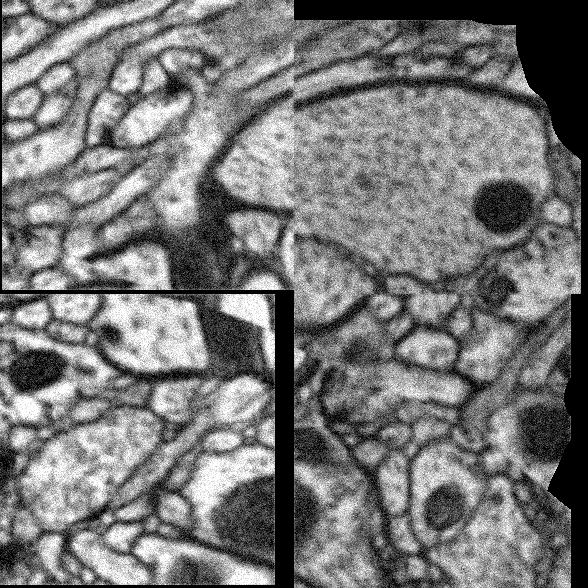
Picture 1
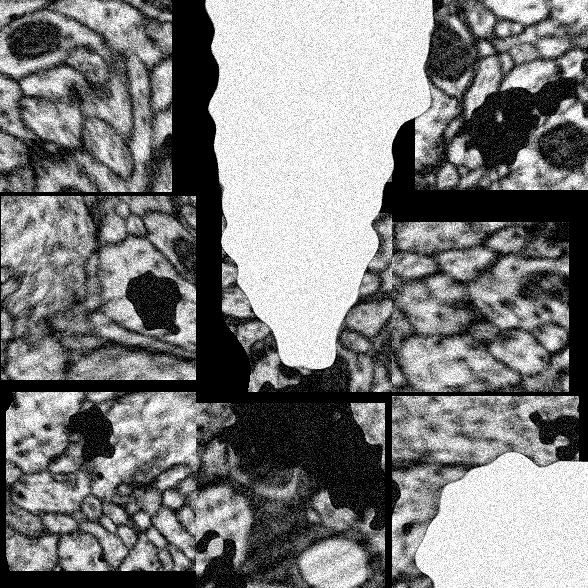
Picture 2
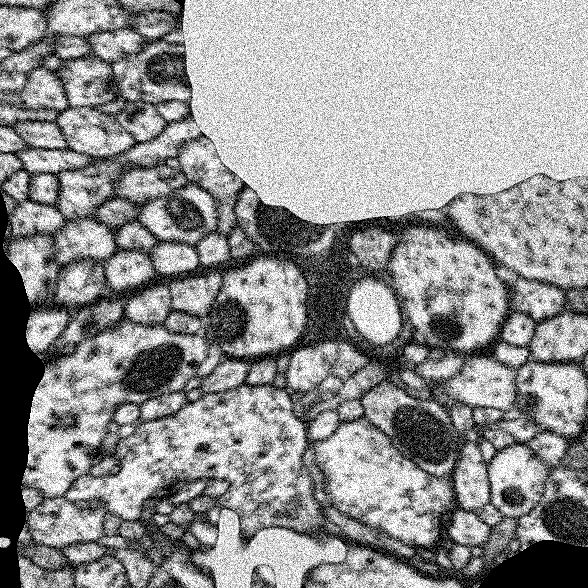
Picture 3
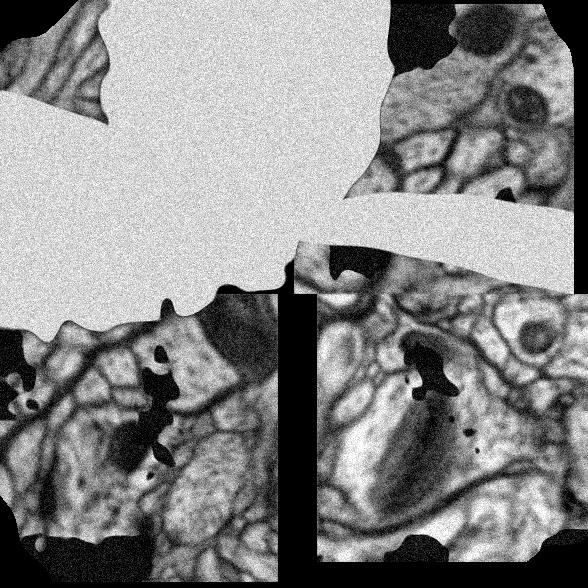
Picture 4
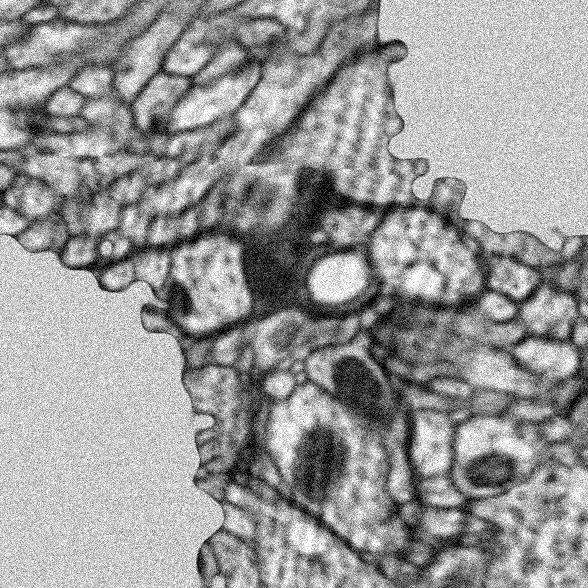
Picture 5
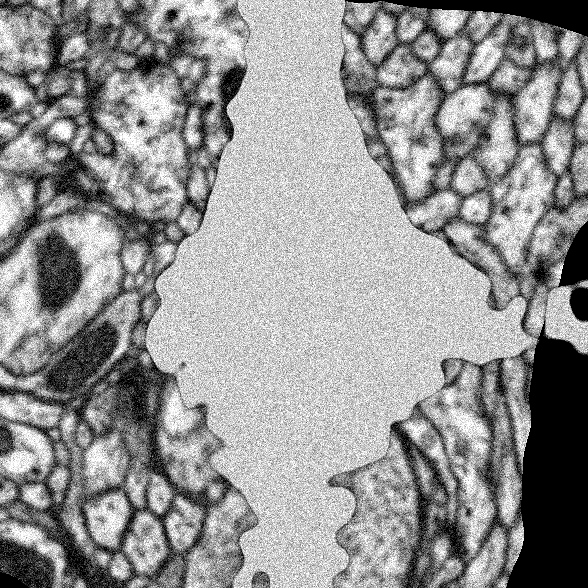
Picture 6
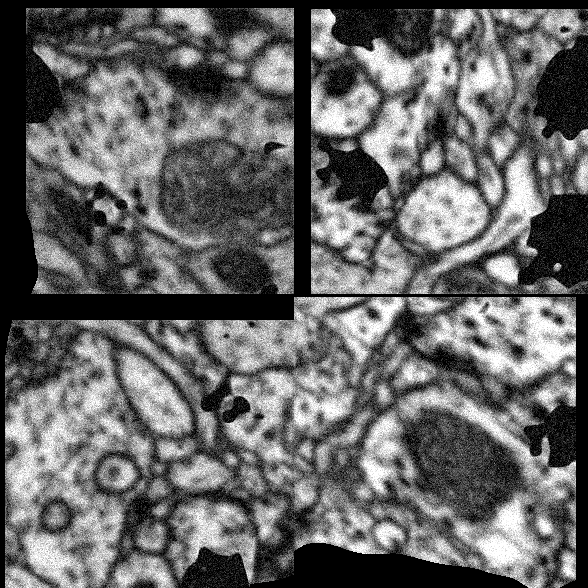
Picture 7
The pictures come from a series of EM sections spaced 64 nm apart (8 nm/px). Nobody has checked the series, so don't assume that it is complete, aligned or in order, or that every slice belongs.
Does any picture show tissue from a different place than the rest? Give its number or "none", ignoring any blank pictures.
7

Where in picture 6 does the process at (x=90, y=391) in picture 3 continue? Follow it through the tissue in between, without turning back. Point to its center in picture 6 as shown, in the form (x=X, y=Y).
(x=224, y=5)

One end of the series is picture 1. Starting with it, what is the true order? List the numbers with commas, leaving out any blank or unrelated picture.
1, 4, 5, 6, 2, 3

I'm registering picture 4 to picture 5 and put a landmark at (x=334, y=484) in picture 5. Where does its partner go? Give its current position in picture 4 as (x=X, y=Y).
(x=444, y=447)

